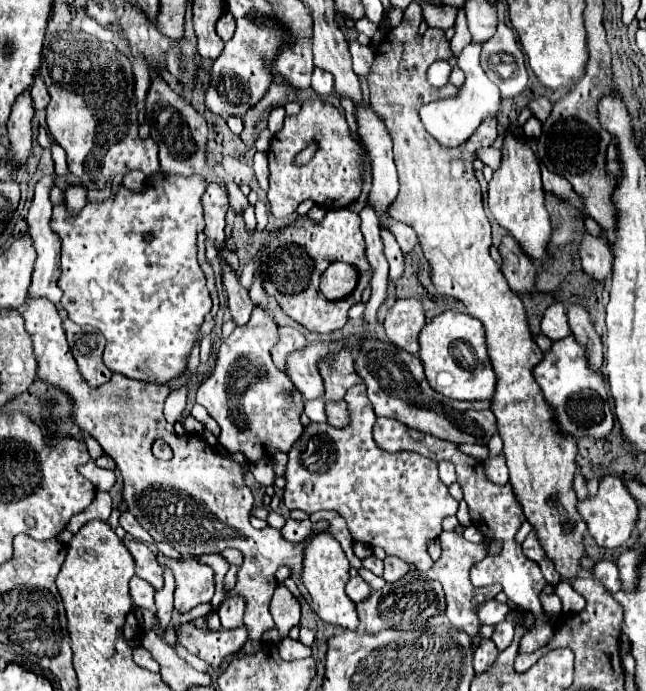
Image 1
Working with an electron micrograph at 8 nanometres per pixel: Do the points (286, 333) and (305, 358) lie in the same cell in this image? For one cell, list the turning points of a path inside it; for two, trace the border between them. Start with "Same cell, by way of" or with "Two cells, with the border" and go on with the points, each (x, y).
Two cells, with the border (286, 371), (287, 358), (291, 356), (293, 352), (306, 348), (309, 344)

